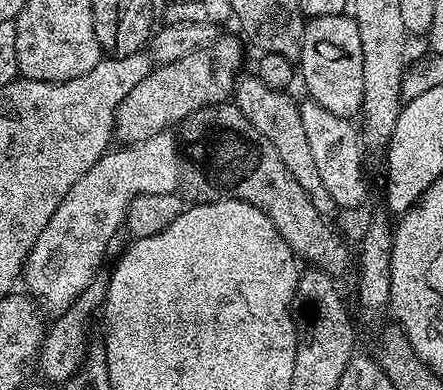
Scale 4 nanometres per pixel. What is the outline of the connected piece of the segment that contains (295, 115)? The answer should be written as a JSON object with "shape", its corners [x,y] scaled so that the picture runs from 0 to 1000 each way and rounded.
{"shape":[[[578,190],[544,192],[533,210],[528,238],[528,264],[564,303],[573,333],[582,333],[609,364],[619,364],[619,385],[628,385],[628,405],[646,415],[646,436],[673,456],[673,477],[691,487],[691,497],[702,508],[707,528],[722,536],[725,546],[740,549],[754,533],[745,508],[745,487],[727,477],[727,446],[718,446],[718,426],[709,418],[709,392],[700,387],[700,364],[691,356],[691,331],[682,326],[682,292],[675,264],[650,249],[648,233],[614,228],[585,205]]]}

